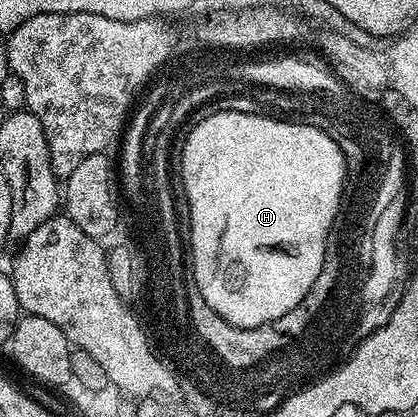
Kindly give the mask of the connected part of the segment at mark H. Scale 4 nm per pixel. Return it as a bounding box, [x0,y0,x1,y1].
[183,111,345,329]

